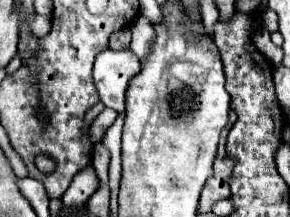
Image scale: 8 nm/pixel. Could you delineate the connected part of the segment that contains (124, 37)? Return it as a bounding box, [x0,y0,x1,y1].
[109,28,131,50]

